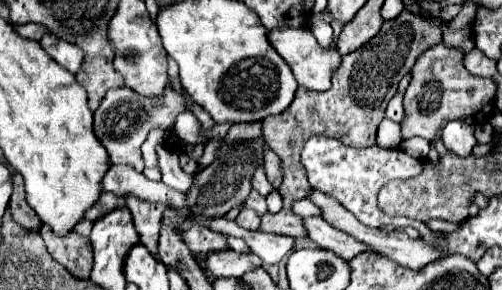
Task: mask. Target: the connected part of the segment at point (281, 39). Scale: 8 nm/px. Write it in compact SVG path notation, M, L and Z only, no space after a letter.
M283 28L283 30L273 30L269 32L269 40L273 44L273 48L279 52L279 56L291 66L293 76L297 80L299 86L305 86L307 90L315 90L315 92L325 92L331 88L331 76L333 72L339 68L341 64L341 54L337 50L337 32L335 38L331 42L329 48L323 48L315 36L311 34L311 30L295 30L295 28Z

